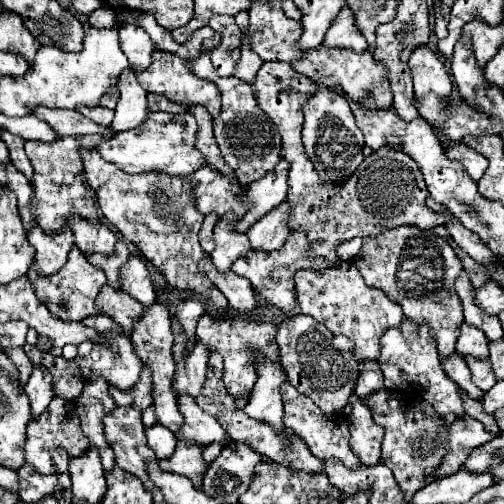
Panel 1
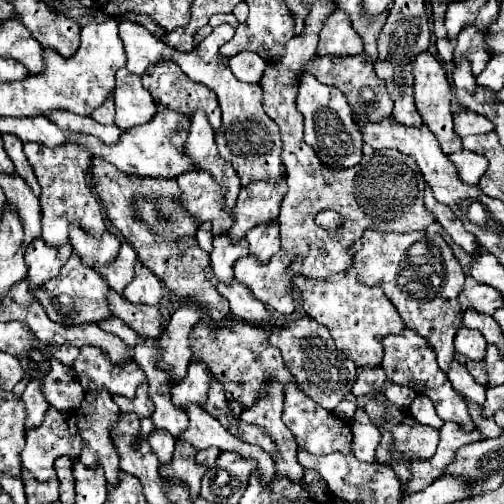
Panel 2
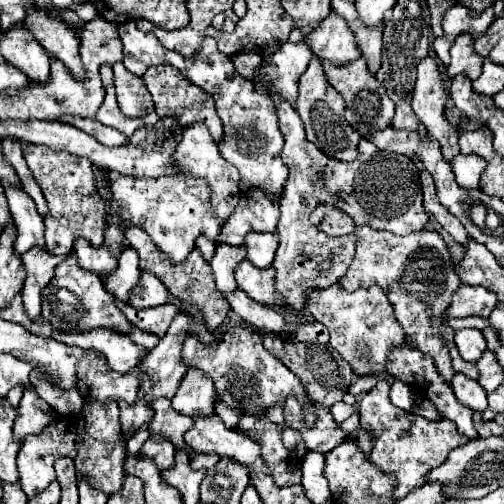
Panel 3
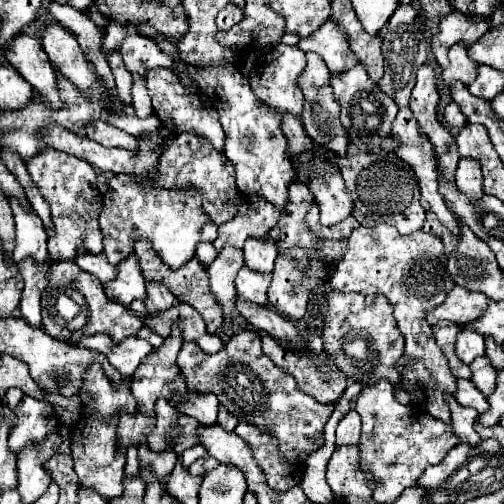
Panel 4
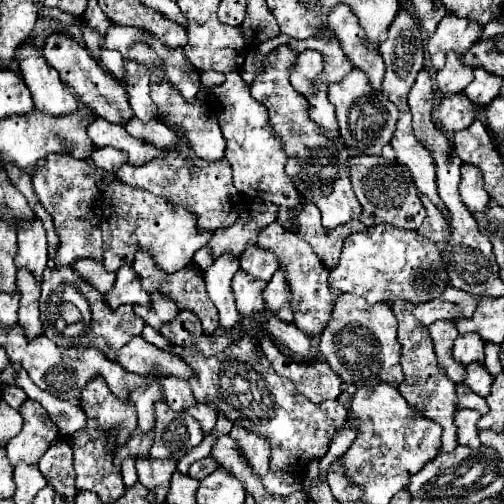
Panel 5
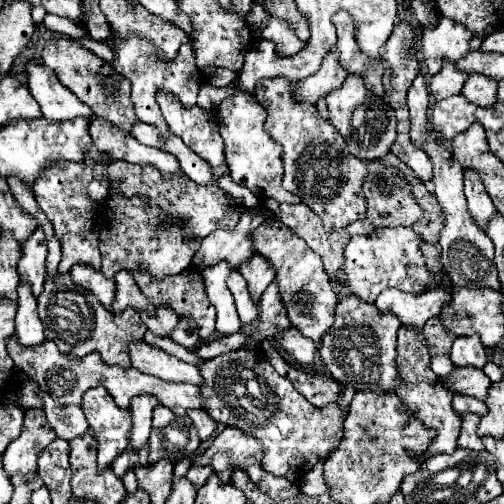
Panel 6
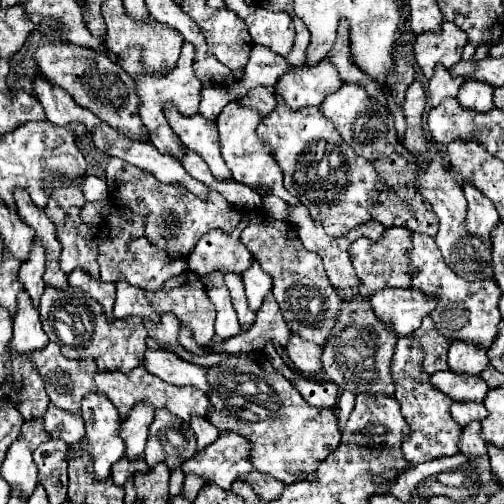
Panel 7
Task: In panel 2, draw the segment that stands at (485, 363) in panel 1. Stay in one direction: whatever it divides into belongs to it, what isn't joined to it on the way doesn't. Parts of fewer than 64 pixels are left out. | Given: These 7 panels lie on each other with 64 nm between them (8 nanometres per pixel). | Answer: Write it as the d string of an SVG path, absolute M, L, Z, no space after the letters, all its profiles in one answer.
M456 354L456 360L468 368L468 372L472 374L472 378L474 378L478 384L488 386L488 374L484 372L484 362L468 360L468 358L466 358L466 356L462 356L462 354Z

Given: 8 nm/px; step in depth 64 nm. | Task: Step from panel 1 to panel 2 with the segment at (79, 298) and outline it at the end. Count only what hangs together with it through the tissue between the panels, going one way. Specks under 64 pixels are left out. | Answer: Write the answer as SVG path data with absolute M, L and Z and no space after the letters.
M72 252L68 262L62 266L60 274L48 282L44 282L40 288L36 288L36 300L44 306L50 320L58 324L92 324L106 316L110 316L108 304L106 304L108 284L104 284L104 278L84 264L80 264L80 256Z

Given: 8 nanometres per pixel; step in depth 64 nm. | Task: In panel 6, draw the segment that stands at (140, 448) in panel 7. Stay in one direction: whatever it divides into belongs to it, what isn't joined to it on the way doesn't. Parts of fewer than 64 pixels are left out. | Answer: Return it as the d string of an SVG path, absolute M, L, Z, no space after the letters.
M134 396L130 404L134 428L132 428L132 438L130 444L134 448L140 448L142 444L148 442L150 428L152 428L152 410L156 408L156 398L154 396Z

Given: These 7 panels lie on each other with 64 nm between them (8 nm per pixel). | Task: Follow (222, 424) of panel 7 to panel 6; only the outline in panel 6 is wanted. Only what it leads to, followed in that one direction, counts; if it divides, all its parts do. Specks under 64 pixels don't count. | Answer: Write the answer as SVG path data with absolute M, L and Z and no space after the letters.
M240 348L236 352L226 352L212 360L204 360L198 366L204 378L204 384L200 386L200 392L204 396L204 410L216 422L224 422L226 426L236 426L242 432L256 436L264 444L262 464L266 472L296 482L300 476L304 476L310 470L310 466L326 458L340 444L342 430L344 430L344 416L346 416L342 408L336 402L326 404L322 408L310 404L286 378L282 378L272 368L272 364L264 358L264 350Z

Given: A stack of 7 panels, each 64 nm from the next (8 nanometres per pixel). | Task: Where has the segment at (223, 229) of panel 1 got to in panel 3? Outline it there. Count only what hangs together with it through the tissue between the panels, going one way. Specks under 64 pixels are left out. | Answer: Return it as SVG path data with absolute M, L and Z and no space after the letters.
M216 244L216 254L210 260L210 266L214 270L214 282L220 292L232 292L236 288L234 270L236 266L246 258L244 246L228 246L228 244Z

